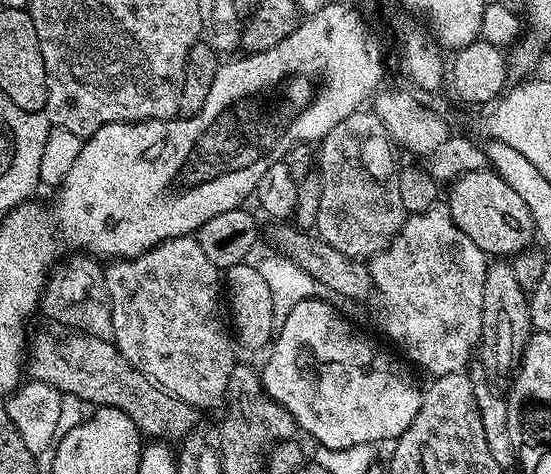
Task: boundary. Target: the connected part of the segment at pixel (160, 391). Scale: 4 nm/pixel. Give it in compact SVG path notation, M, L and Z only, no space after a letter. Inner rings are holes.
M71 331L70 336L58 336L54 332L38 332L28 340L28 372L39 384L57 388L59 392L80 398L90 406L124 410L143 437L155 441L182 440L198 424L199 409L176 398L171 392L153 384L140 370L136 370L120 354L109 339L88 336L84 332Z

